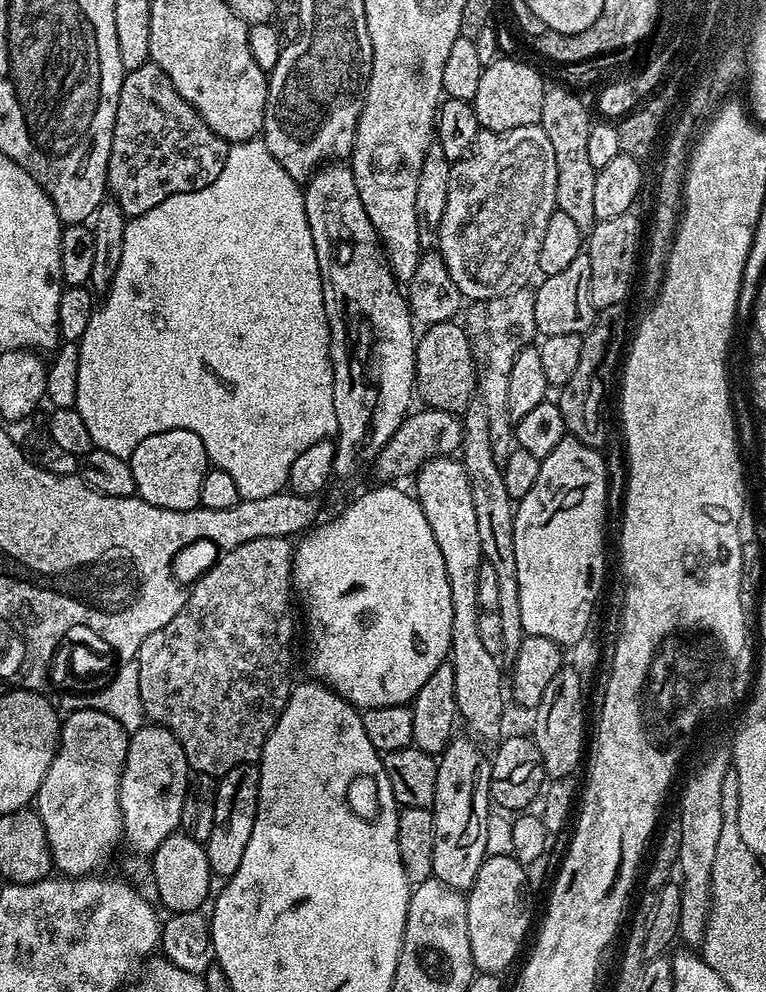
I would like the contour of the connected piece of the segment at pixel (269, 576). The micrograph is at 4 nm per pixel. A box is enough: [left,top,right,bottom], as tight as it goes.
[136,537,296,776]

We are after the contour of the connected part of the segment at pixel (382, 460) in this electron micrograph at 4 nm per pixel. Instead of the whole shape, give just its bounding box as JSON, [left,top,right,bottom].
[374,408,463,482]

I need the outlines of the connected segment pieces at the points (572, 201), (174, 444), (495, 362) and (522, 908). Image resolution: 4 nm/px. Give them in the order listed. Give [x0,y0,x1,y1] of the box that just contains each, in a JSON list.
[[539,87,598,230],[131,430,210,510],[466,286,538,402],[466,855,530,974]]

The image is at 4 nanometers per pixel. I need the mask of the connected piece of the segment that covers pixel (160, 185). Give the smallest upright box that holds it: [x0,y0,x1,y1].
[108,64,229,217]

